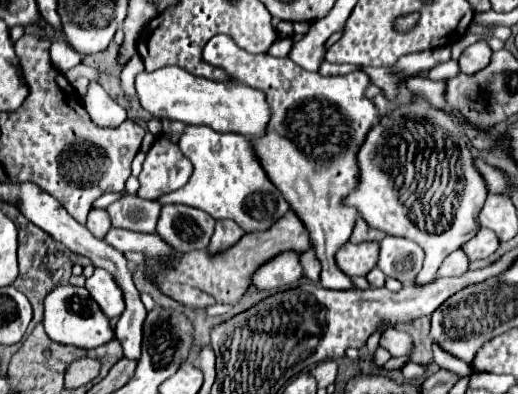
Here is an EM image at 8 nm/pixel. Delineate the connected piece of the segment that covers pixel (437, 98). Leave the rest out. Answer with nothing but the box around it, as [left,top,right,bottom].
[406,77,444,109]

